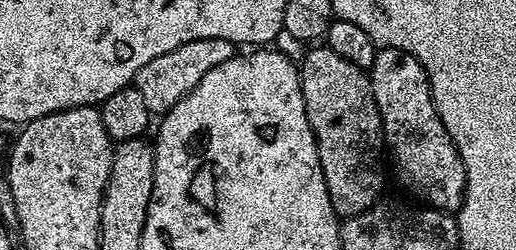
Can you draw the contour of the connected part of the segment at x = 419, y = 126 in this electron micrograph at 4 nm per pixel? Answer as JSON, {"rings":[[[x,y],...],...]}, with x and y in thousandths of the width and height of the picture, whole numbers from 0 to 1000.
{"rings":[[[734,192],[727,212],[727,244],[715,300],[723,392],[731,408],[731,440],[742,492],[742,568],[756,636],[758,624],[766,636],[766,688],[773,700],[775,728],[812,796],[806,804],[818,808],[826,828],[880,852],[897,820],[905,700],[893,648],[893,616],[882,596],[882,572],[870,552],[870,520],[862,520],[835,400],[835,316],[828,308],[816,248],[806,224],[775,192]]]}

